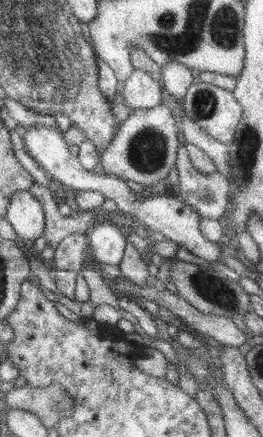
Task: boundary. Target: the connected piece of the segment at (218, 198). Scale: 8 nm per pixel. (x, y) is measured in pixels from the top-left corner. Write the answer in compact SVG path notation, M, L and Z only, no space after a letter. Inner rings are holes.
M185 146L177 151L179 200L190 205L200 217L221 221L228 206L229 180L221 172L202 173L191 162Z

